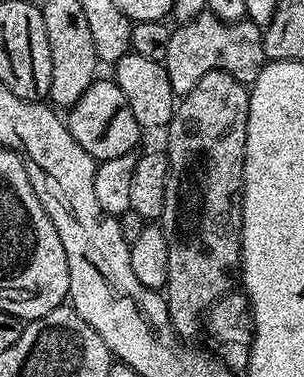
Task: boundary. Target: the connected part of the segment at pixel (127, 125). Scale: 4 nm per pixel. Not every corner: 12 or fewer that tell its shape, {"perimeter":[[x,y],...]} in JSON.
{"perimeter":[[113,78],[65,112],[96,161],[129,155],[144,128]]}

